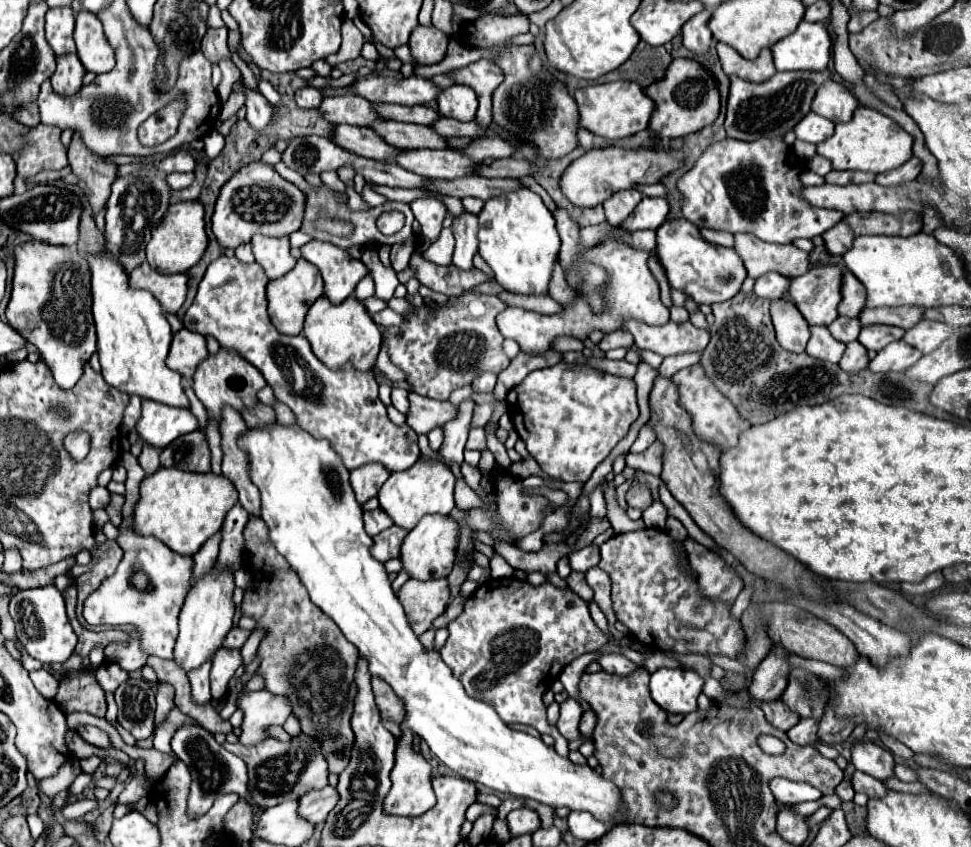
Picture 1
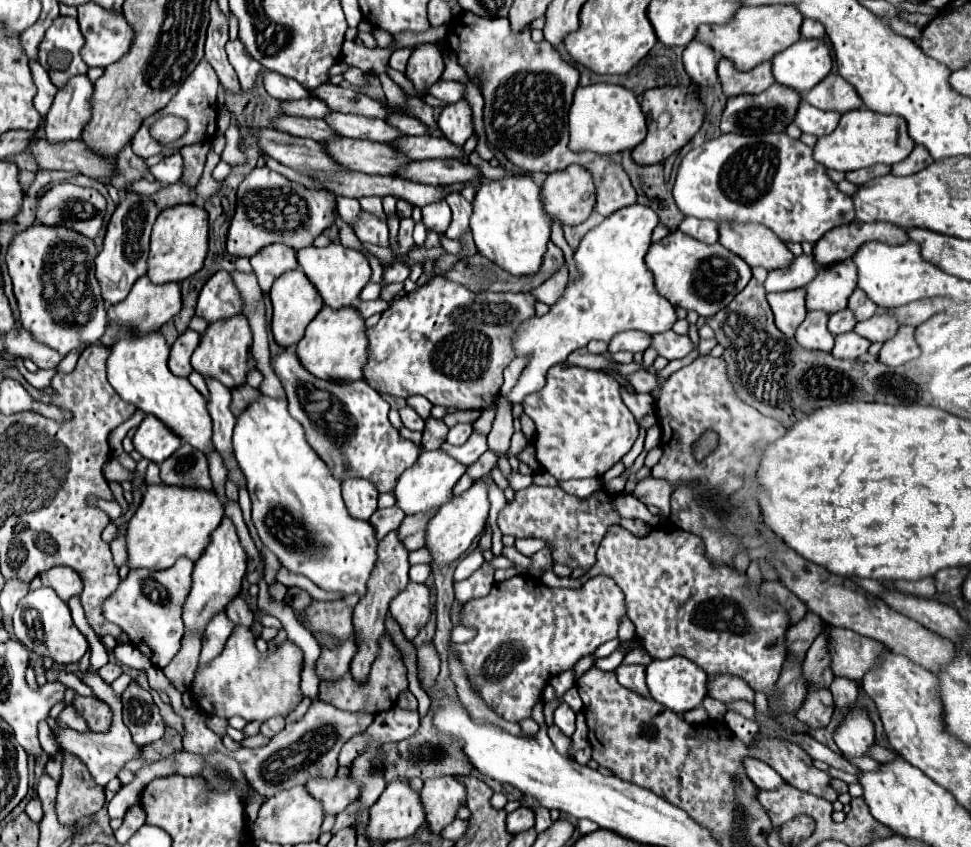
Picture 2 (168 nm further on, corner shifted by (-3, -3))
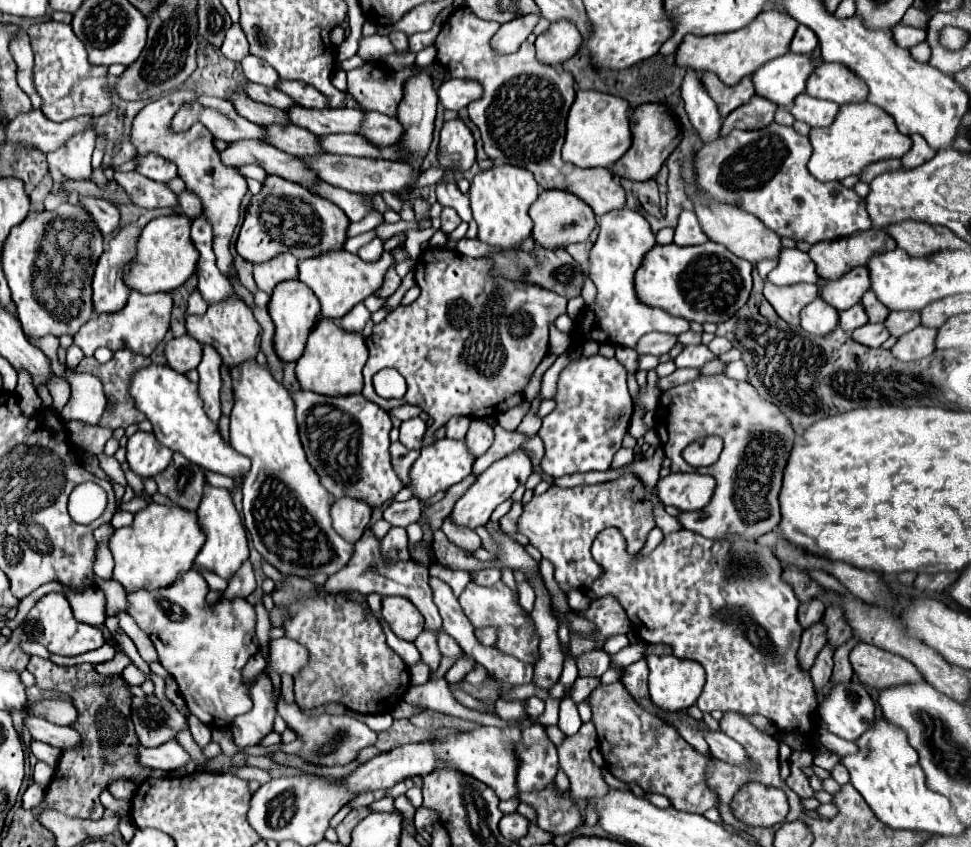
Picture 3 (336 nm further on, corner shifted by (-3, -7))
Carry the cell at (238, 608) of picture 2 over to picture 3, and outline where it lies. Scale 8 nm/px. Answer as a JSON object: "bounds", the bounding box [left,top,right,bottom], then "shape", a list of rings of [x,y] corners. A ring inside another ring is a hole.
{"bounds":[224,560,256,600],"shape":[[[246,560],[246,562],[242,564],[242,568],[230,578],[228,588],[224,590],[224,598],[226,598],[226,600],[248,598],[254,588],[256,588],[254,572],[252,572],[252,566],[250,566],[250,560]]]}

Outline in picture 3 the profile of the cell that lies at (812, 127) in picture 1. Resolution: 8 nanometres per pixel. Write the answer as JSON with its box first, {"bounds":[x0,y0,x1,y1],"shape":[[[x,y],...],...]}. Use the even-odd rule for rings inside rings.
{"bounds":[790,94,840,128],"shape":[[[800,94],[794,100],[794,106],[790,108],[790,114],[796,120],[806,122],[812,128],[822,128],[822,126],[826,128],[834,122],[838,110],[840,110],[840,106],[834,104],[834,102],[818,100],[818,98],[812,98],[808,94]]]}

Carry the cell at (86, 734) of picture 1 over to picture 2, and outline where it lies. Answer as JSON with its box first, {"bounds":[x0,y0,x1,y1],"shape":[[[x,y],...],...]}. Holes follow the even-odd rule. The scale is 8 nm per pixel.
{"bounds":[56,704,88,732],"shape":[[[66,704],[66,708],[58,714],[56,722],[58,722],[60,726],[68,726],[68,728],[74,728],[74,730],[78,730],[78,732],[86,732],[86,730],[88,730],[84,718],[74,710],[72,704]]]}

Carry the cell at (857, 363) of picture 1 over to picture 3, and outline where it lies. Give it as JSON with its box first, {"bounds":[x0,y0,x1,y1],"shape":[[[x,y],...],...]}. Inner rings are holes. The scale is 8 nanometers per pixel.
{"bounds":[850,324,890,348],"shape":[[[864,324],[858,330],[854,330],[850,338],[854,338],[854,342],[864,342],[864,346],[878,348],[888,336],[890,334],[886,332],[884,324]]]}

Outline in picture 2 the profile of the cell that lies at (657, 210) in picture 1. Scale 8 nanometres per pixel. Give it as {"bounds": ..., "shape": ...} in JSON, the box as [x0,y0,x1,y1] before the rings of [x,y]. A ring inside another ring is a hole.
{"bounds":[508,204,678,404],"shape":[[[632,204],[604,218],[604,222],[600,222],[582,238],[578,252],[574,254],[582,278],[568,282],[562,300],[552,306],[546,316],[534,316],[524,322],[514,336],[516,354],[530,354],[532,358],[508,396],[512,404],[518,404],[528,394],[542,390],[548,368],[564,362],[570,352],[584,348],[590,340],[610,342],[612,336],[626,330],[660,334],[674,326],[678,320],[676,308],[656,292],[652,274],[644,264],[644,256],[652,244],[650,238],[656,224],[658,216],[652,208]]]}

